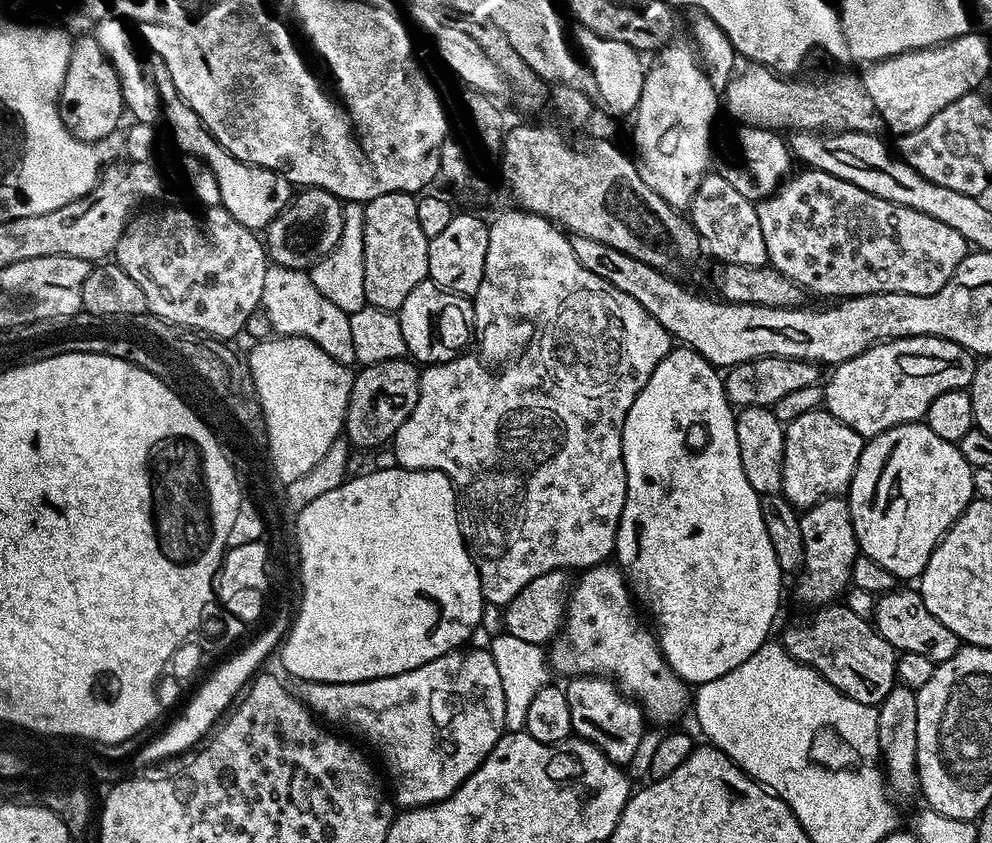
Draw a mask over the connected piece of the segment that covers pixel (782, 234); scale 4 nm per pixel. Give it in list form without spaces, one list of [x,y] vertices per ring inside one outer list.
[[[815,170],[800,171],[804,172],[798,173],[799,171],[797,171],[795,174],[789,175],[776,191],[759,201],[755,205],[754,211],[758,218],[758,228],[762,230],[762,238],[766,242],[767,263],[782,274],[786,274],[786,278],[790,278],[809,293],[817,292],[820,296],[836,296],[832,298],[865,296],[875,292],[901,292],[902,294],[918,294],[919,296],[934,294],[938,290],[942,290],[942,286],[946,286],[946,282],[950,282],[954,270],[958,270],[962,258],[967,256],[970,251],[968,240],[962,238],[962,234],[958,234],[958,230],[946,226],[946,222],[938,222],[938,218],[930,218],[930,214],[922,214],[918,210],[910,210],[906,206],[886,202],[882,198],[854,186],[854,182],[842,182],[842,178],[834,178],[834,174]]]

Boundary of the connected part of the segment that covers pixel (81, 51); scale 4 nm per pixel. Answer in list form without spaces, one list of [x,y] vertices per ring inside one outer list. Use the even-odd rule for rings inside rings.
[[[88,34],[72,45],[70,62],[66,70],[64,85],[60,91],[60,117],[68,129],[80,140],[101,140],[117,131],[120,119],[126,116],[122,86],[118,74],[108,61],[95,35]]]

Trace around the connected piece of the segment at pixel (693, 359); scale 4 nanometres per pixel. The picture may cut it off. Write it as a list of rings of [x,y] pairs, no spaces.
[[[673,347],[666,358],[655,367],[654,373],[650,374],[646,386],[642,386],[638,398],[634,398],[634,406],[630,406],[626,414],[622,430],[622,454],[626,466],[626,502],[622,506],[622,518],[616,535],[614,556],[618,561],[618,567],[623,572],[633,597],[639,601],[642,608],[644,603],[645,613],[648,611],[652,615],[651,623],[654,625],[656,640],[674,674],[681,676],[689,686],[714,682],[714,678],[722,678],[722,674],[730,674],[730,670],[742,666],[742,662],[746,662],[746,658],[750,658],[769,639],[768,631],[771,630],[772,623],[776,620],[776,611],[780,608],[780,579],[782,579],[780,563],[774,554],[770,534],[766,534],[766,522],[762,522],[760,509],[762,497],[754,490],[754,486],[750,486],[740,457],[736,412],[728,401],[724,391],[724,380],[716,366],[702,358],[692,348]]]

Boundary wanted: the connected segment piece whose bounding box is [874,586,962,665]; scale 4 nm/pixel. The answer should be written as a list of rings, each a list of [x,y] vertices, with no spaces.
[[[900,586],[885,596],[879,597],[876,604],[876,620],[874,627],[890,646],[896,649],[897,653],[909,652],[910,654],[922,654],[923,657],[933,661],[935,665],[954,658],[954,654],[961,648],[962,642],[930,610],[926,610],[926,602],[922,602],[919,591],[912,592],[908,586]]]

